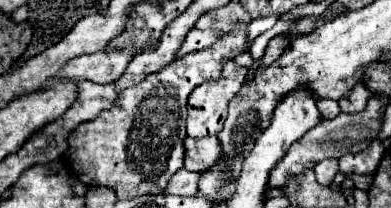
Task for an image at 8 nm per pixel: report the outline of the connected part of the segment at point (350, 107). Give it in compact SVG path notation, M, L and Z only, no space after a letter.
M358 82L352 92L344 98L340 98L340 110L346 112L346 114L356 114L356 112L362 112L366 108L366 102L368 98L372 96L372 92L368 92L368 88L364 88L362 82Z

